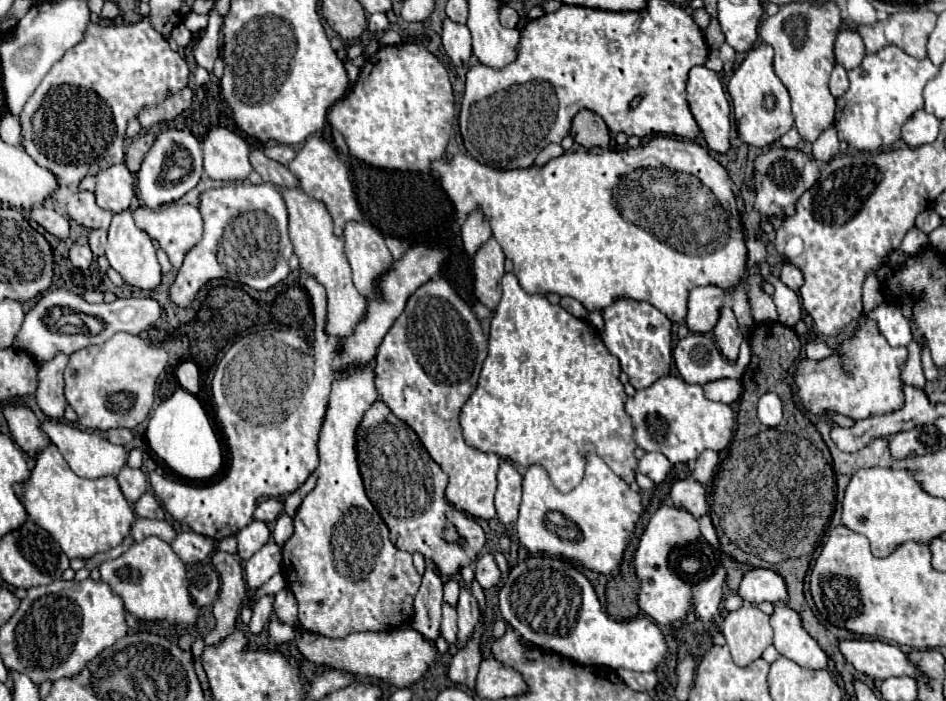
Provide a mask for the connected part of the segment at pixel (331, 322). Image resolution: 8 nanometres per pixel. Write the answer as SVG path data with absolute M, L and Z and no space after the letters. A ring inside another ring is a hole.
M281 189L289 211L289 237L299 257L301 269L315 277L327 291L327 325L325 331L339 341L353 335L355 327L367 313L365 297L355 289L351 281L351 267L343 251L343 239L333 235L333 221L321 201L305 195L303 189Z

